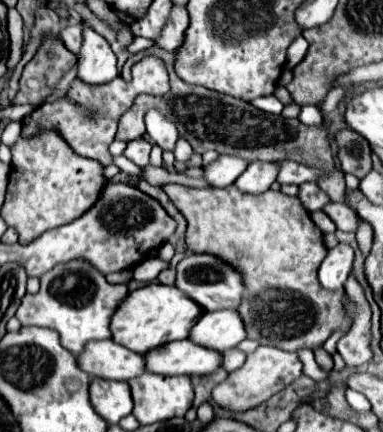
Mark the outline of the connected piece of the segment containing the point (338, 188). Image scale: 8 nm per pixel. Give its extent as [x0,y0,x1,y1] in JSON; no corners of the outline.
[116,48,346,202]

